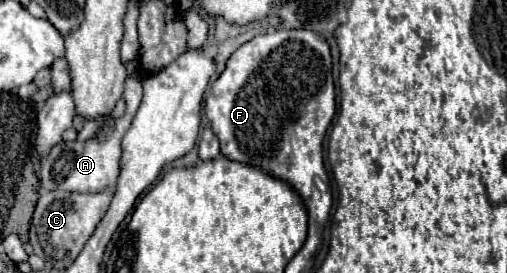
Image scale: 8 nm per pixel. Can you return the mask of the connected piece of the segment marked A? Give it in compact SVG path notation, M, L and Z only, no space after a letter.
M127 78L125 80L125 90L127 90L127 112L123 118L109 122L103 128L103 134L97 134L95 138L87 140L85 144L81 142L61 142L51 150L51 154L41 162L39 170L39 182L43 190L69 190L69 192L79 192L79 194L93 194L97 190L111 190L115 186L115 180L119 176L119 158L121 158L121 138L127 132L131 118L135 116L141 98L143 98L143 88L139 78Z

